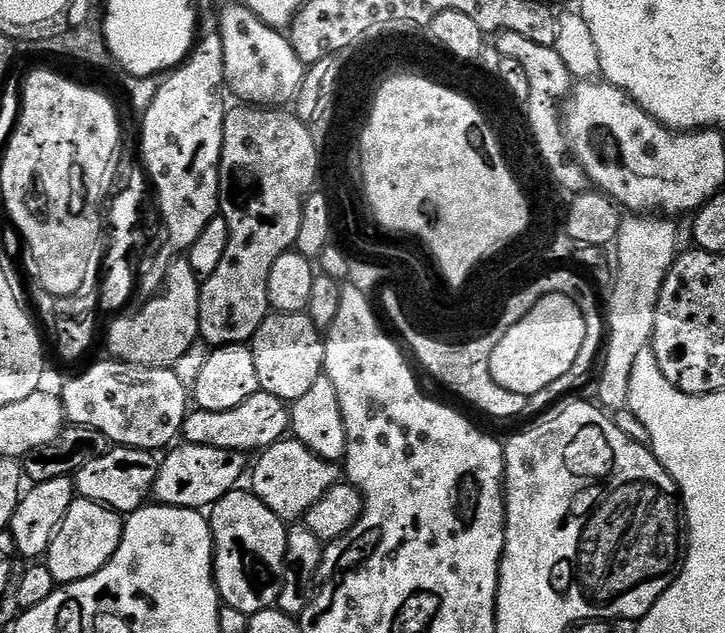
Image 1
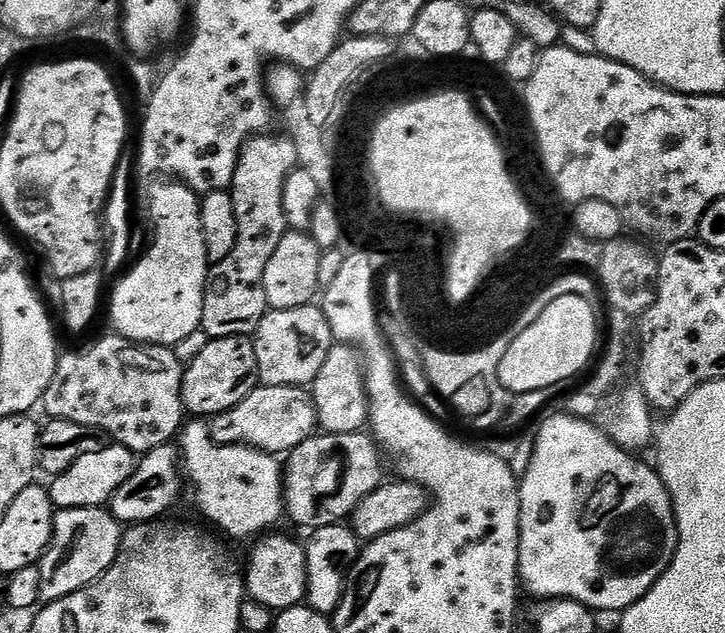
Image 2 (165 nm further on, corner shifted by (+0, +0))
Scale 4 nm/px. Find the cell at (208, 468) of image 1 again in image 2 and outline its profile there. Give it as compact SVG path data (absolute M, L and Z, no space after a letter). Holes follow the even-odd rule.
M169 442L158 446L154 450L143 453L139 457L134 474L118 486L118 490L112 495L110 511L112 517L121 526L134 524L147 524L161 519L163 512L168 512L176 504L180 491L186 488L186 480L182 475L182 457L179 447Z

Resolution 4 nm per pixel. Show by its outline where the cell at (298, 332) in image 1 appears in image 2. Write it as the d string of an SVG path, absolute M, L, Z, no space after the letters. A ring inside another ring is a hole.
M311 303L294 310L271 309L256 327L254 343L260 384L302 388L312 385L314 378L318 378L318 370L322 370L326 354L330 354L334 337L323 307Z

